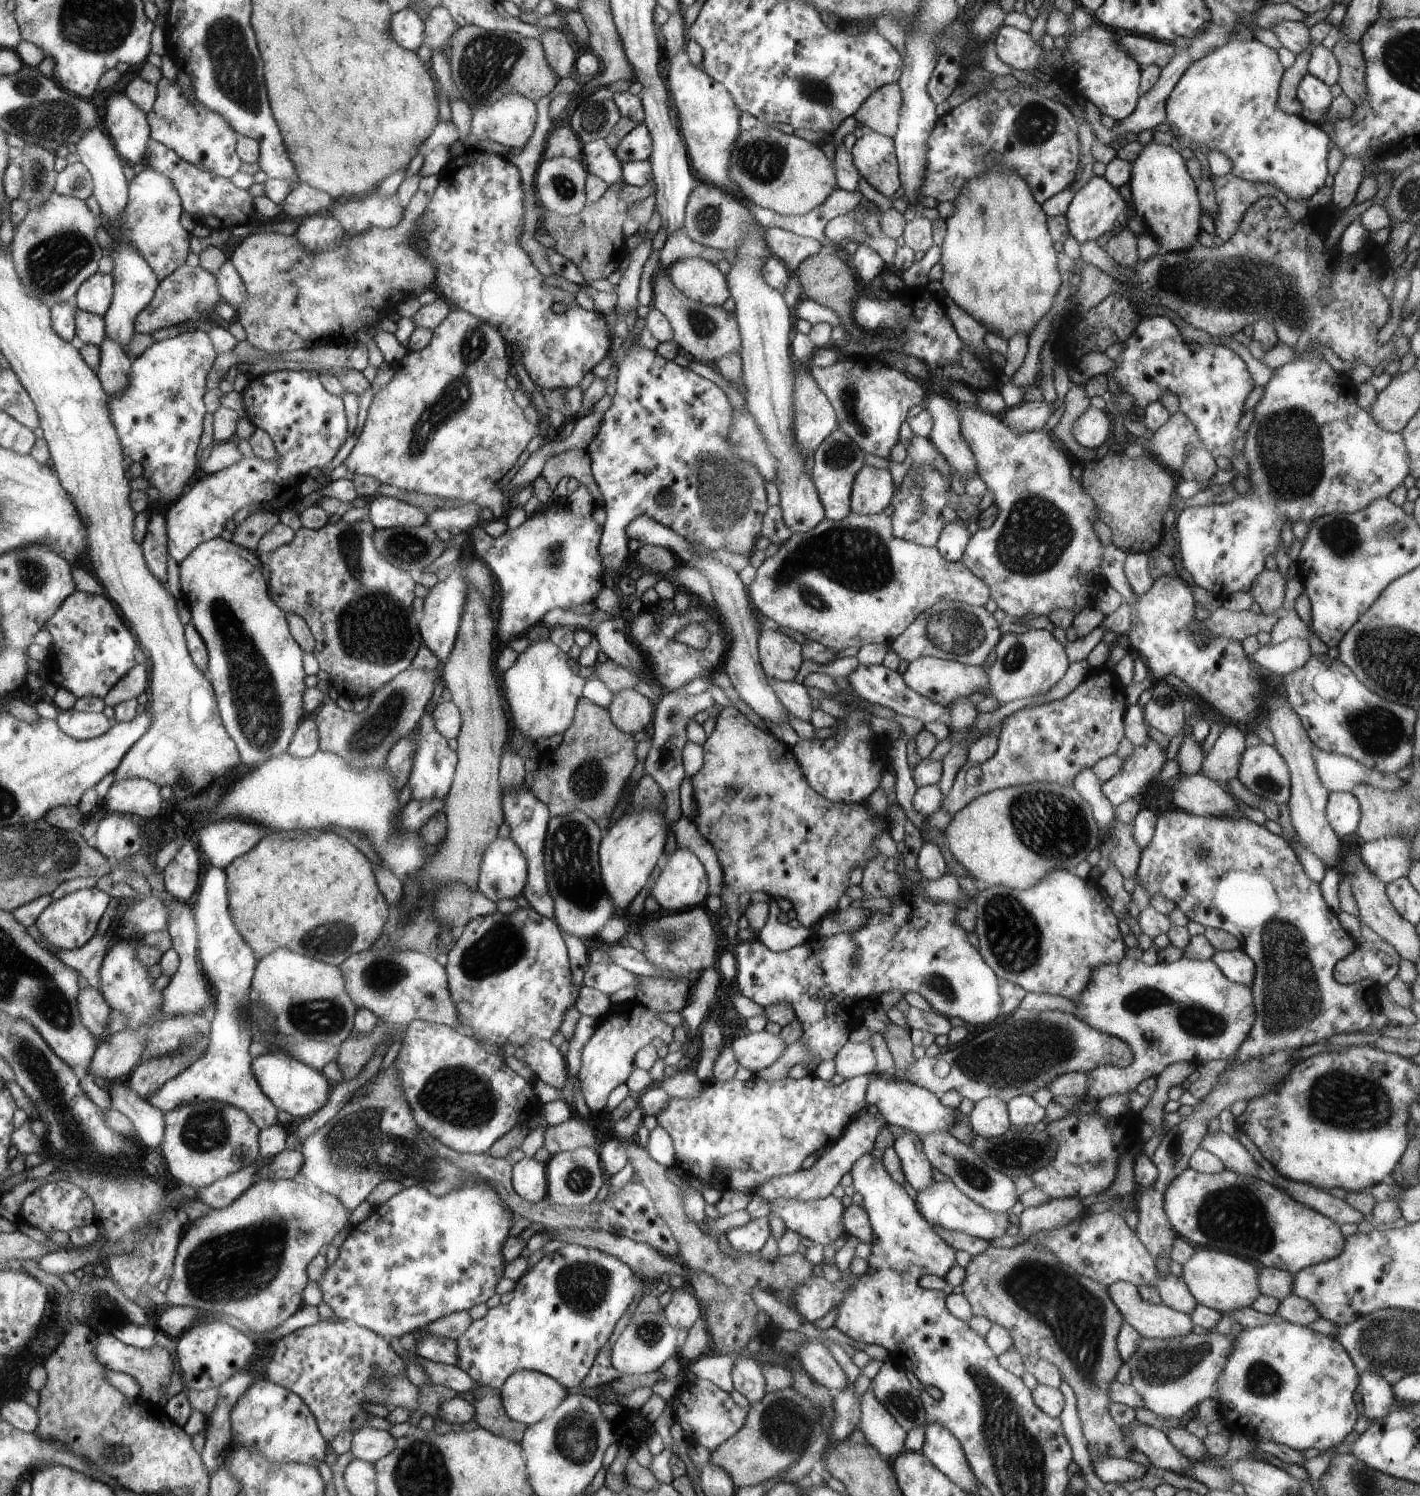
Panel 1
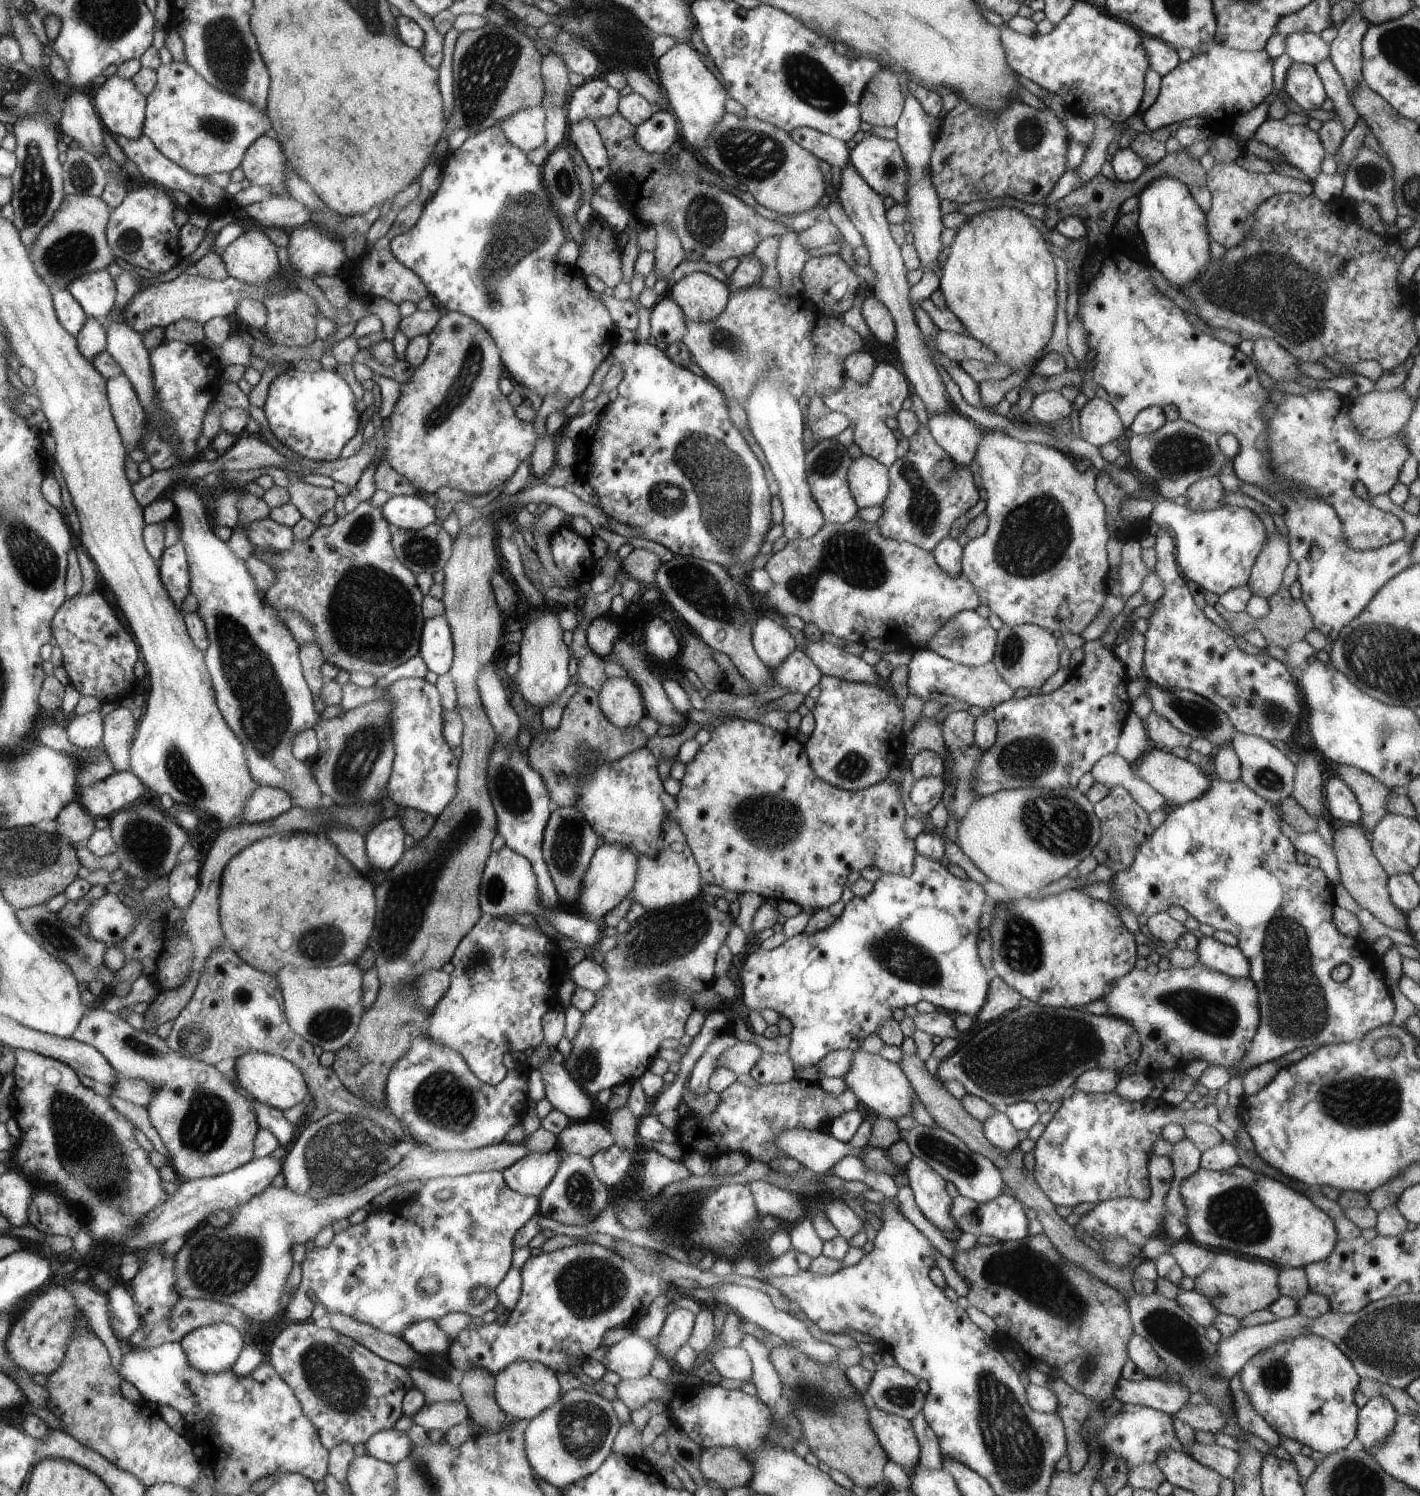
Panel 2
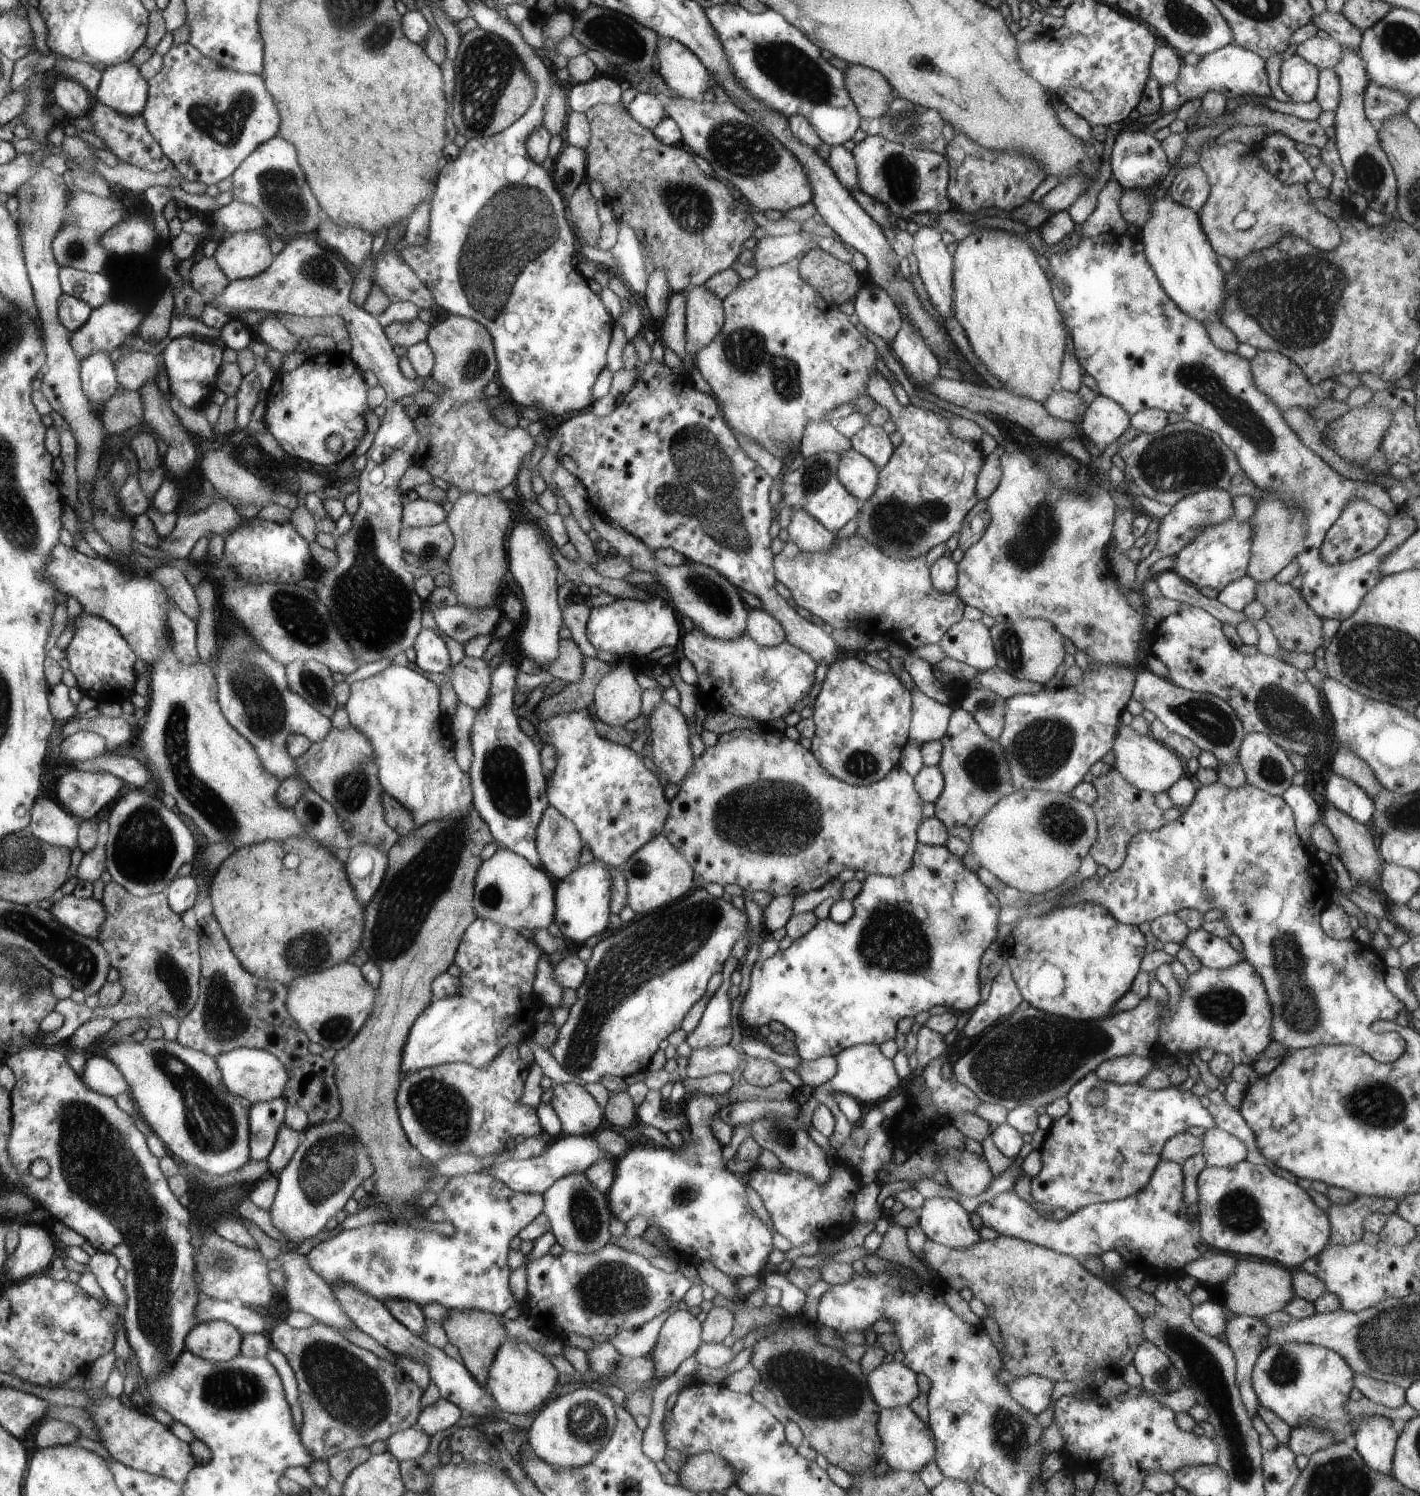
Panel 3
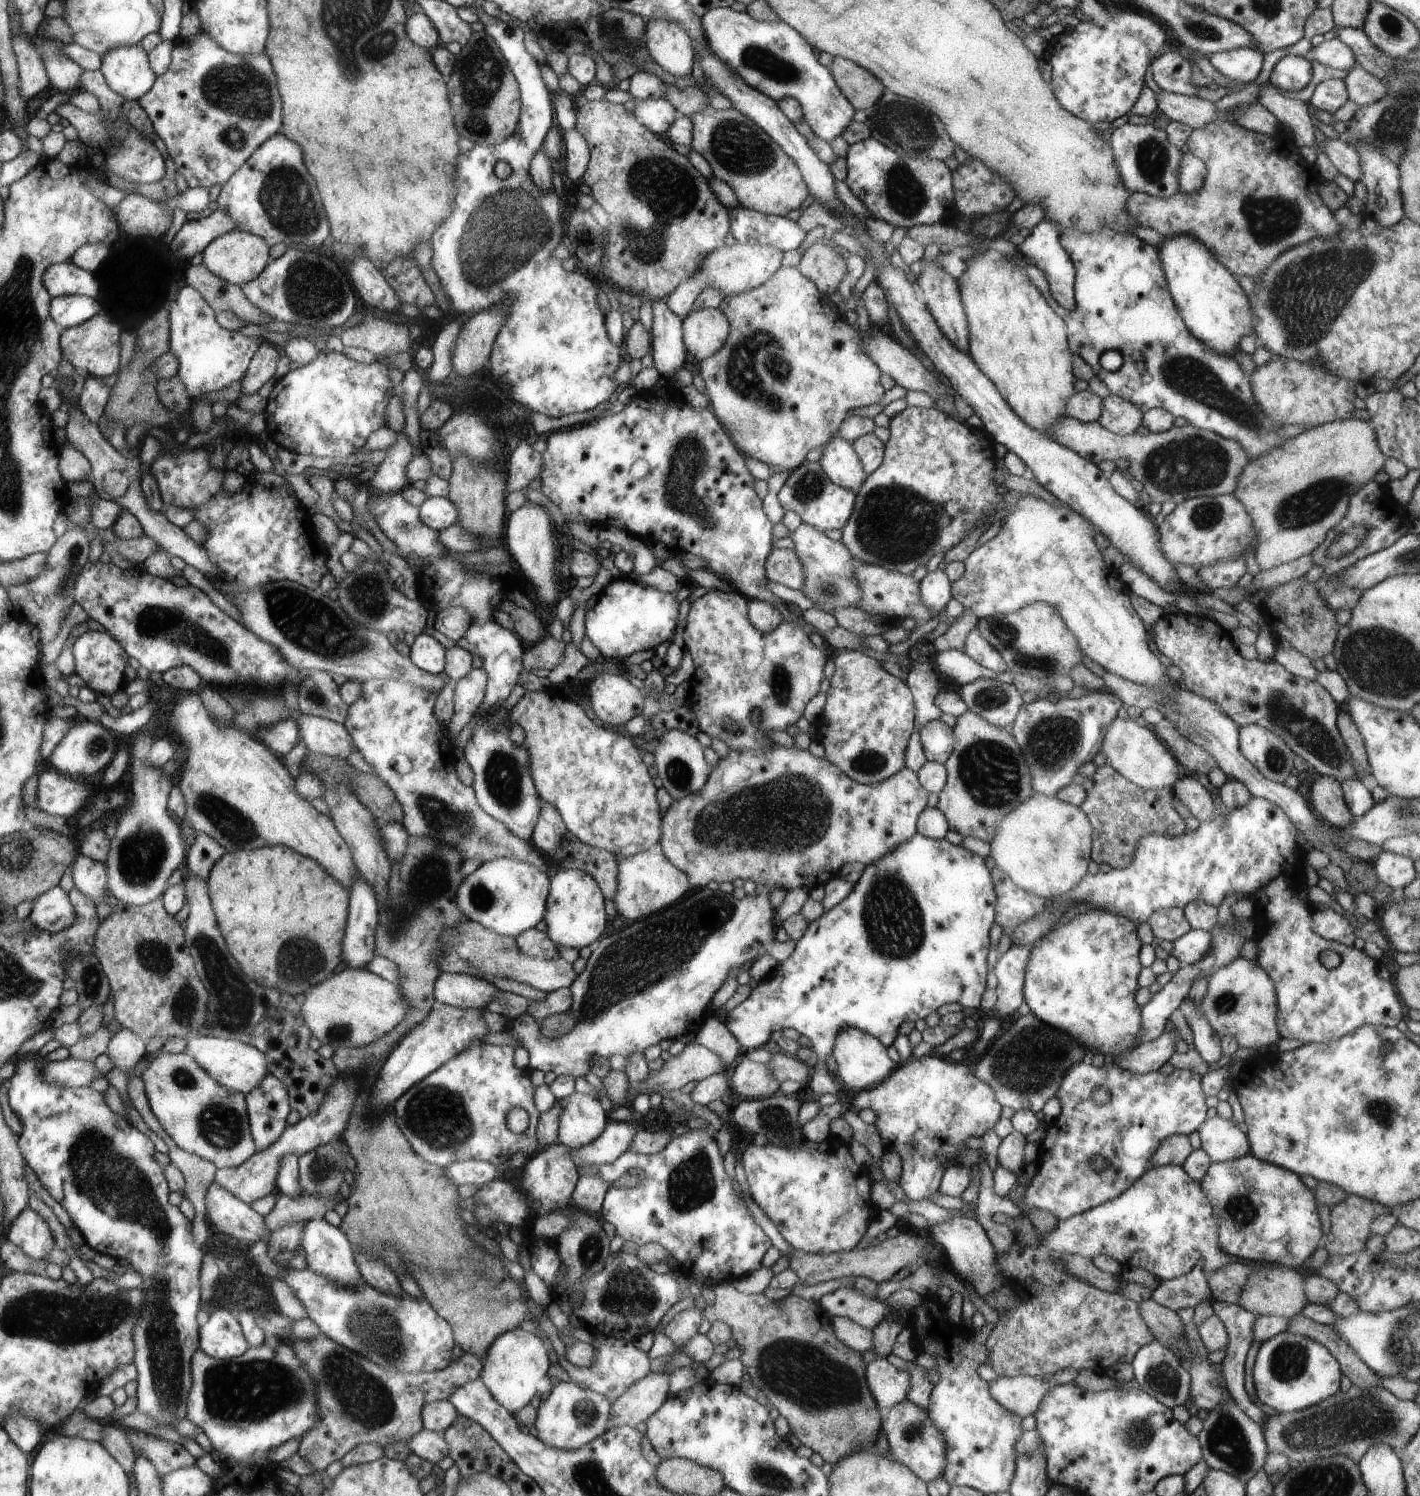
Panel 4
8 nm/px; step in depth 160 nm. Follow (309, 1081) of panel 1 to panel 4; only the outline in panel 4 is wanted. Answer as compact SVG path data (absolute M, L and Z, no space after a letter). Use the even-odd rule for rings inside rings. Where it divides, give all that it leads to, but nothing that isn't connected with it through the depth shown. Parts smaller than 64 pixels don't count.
M196 1035L187 1041L186 1053L192 1055L200 1066L221 1083L233 1091L249 1093L260 1086L264 1078L270 1074L268 1060L257 1047L232 1039L219 1039L208 1035Z

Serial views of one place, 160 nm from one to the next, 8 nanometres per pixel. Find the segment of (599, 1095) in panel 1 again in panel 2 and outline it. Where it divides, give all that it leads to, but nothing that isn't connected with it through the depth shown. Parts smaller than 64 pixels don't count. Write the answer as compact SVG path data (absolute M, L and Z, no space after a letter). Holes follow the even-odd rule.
M696 899L683 906L643 916L631 925L624 940L618 942L614 950L603 954L604 964L601 966L606 968L610 982L606 982L606 986L595 993L596 1004L583 1013L582 1028L572 1040L572 1052L563 1061L569 1074L580 1084L582 1090L586 1090L586 1094L590 1094L590 1098L597 1098L599 1092L614 1086L631 1086L636 1083L649 1071L663 1040L678 1040L685 1035L686 1020L692 1012L690 996L694 992L706 990L706 980L714 980L714 960L724 940L728 938L732 924L734 918L729 912L710 906L706 900ZM668 982L674 984L672 990L666 988Z

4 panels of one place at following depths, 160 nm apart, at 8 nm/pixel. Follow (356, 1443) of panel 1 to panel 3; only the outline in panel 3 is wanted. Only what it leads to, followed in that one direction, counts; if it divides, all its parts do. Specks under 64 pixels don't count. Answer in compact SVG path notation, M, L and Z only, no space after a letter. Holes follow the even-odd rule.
M410 1427L394 1433L388 1438L387 1443L386 1451L390 1451L390 1454L393 1454L399 1462L409 1461L427 1453L431 1445L431 1438L420 1428Z

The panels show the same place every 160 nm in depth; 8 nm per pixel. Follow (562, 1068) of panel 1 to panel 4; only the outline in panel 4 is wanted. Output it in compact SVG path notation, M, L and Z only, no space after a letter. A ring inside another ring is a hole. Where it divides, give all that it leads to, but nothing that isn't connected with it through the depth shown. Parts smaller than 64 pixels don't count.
M574 1091L558 1100L561 1111L557 1140L571 1149L579 1149L593 1143L605 1132L607 1112L593 1095Z

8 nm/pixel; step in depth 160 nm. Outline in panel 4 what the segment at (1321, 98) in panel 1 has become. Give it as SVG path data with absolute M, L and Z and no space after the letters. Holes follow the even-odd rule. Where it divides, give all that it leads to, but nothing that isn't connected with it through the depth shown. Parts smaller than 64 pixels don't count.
M1288 53L1274 66L1269 81L1282 90L1296 92L1308 86L1312 73L1312 64L1308 59Z

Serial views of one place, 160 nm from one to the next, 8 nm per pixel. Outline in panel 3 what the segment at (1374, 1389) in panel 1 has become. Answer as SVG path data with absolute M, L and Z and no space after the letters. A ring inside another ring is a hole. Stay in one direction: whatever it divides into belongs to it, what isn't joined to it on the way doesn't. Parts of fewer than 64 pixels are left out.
M1386 1417L1366 1418L1354 1435L1353 1446L1366 1466L1386 1476L1393 1476L1393 1456L1399 1433Z

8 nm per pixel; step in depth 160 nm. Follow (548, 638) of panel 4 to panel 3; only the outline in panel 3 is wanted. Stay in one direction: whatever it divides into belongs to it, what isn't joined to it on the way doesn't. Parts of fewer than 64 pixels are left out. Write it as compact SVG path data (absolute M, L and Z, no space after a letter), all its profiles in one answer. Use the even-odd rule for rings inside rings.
M573 639L561 640L561 652L556 661L549 665L544 665L543 670L547 670L564 682L573 683L580 680L583 673L583 652Z

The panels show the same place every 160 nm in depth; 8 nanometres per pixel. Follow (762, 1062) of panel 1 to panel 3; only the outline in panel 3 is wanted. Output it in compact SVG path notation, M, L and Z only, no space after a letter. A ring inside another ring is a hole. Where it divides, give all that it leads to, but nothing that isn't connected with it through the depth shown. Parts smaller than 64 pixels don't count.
M729 1044L693 1050L687 1058L686 1076L688 1079L699 1079L714 1073L732 1074L742 1062L742 1057Z

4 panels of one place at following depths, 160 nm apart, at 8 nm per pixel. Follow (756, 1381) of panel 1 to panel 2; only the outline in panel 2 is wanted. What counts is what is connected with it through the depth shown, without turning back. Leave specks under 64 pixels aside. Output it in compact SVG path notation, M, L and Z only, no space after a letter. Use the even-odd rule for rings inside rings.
M740 1346L716 1351L711 1362L722 1379L734 1379L738 1382L751 1382L752 1380L752 1362Z

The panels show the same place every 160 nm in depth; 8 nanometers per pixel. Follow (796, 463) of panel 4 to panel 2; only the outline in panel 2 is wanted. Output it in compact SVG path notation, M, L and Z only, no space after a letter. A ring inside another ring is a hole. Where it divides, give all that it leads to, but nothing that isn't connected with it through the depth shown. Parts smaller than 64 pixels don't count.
M790 231L779 235L779 251L777 258L777 287L762 284L752 285L741 291L734 291L726 305L725 312L713 321L694 322L687 319L687 334L683 342L691 352L692 361L704 371L705 377L721 387L726 398L735 399L743 408L747 398L754 392L759 379L774 378L782 383L796 398L806 394L808 398L822 398L828 393L837 391L846 380L844 359L849 354L862 350L862 338L844 324L840 317L826 314L806 298L802 284L801 270L810 258L808 250L801 245L798 234Z

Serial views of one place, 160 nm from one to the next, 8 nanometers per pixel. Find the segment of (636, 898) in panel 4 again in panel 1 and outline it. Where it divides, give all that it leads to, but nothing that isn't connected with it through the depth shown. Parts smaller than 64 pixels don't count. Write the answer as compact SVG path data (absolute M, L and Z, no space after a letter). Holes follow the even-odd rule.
M673 842L670 843L668 849L668 862L662 868L660 876L656 878L654 886L650 888L650 895L660 909L668 910L668 912L682 912L684 910L693 909L700 906L706 900L706 892L708 892L708 874L706 868L702 866L702 862L686 848L678 848Z

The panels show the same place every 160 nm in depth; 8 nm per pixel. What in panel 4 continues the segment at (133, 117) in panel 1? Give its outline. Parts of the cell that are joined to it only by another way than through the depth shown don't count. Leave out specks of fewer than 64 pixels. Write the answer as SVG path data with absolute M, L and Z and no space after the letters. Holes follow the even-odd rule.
M140 45L121 46L101 55L99 71L107 85L126 100L139 100L157 80L149 55Z

